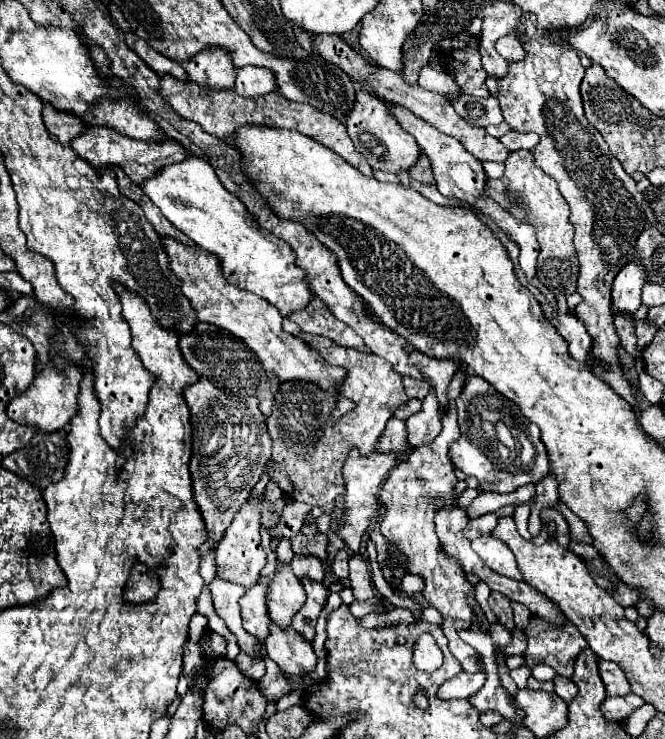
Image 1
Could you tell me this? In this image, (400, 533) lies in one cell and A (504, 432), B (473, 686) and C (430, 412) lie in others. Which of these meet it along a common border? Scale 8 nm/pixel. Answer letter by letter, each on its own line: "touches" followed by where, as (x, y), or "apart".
A: touches (457, 421)
B: touches (473, 671)
C: touches (435, 436)

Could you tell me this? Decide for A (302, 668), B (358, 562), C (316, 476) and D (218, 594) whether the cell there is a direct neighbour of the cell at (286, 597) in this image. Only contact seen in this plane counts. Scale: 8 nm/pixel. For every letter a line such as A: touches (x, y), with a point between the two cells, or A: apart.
A: touches (280, 626)
B: apart
C: apart
D: apart

